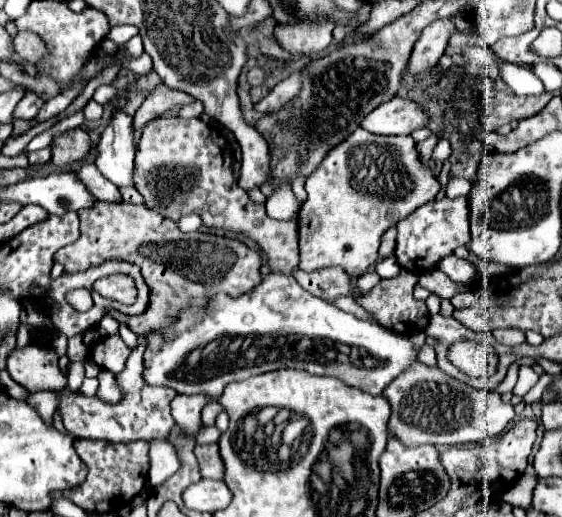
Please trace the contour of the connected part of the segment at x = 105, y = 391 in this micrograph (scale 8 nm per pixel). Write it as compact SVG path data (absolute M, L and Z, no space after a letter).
M101 370L97 375L97 381L99 381L99 389L97 389L95 395L105 403L119 403L119 387L117 387L115 374Z

